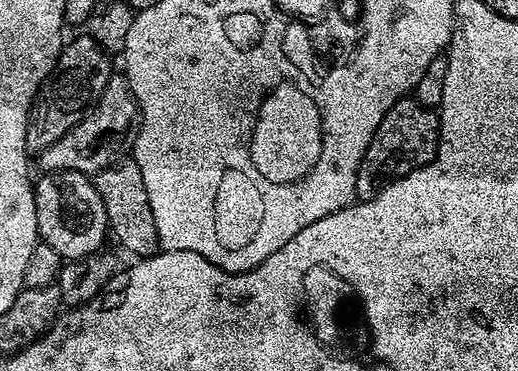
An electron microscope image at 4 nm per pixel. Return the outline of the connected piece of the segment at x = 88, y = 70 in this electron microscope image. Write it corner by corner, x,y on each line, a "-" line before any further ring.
93,35
74,37
62,46
62,53
50,76
42,83
40,96
32,110
33,120
38,120
38,130
27,128
26,148
41,151
52,147
60,135
64,135
75,123
82,120
90,106
97,101
112,75
110,69
111,54
102,49

